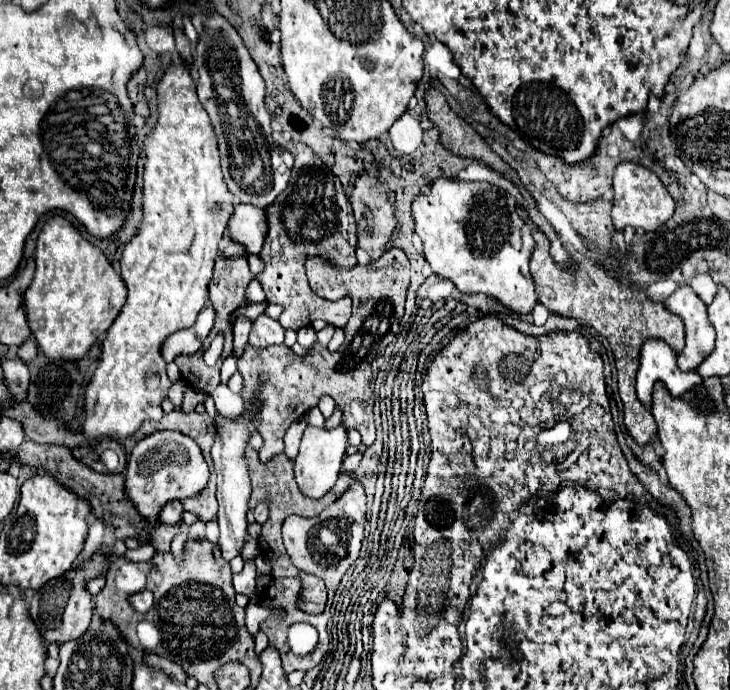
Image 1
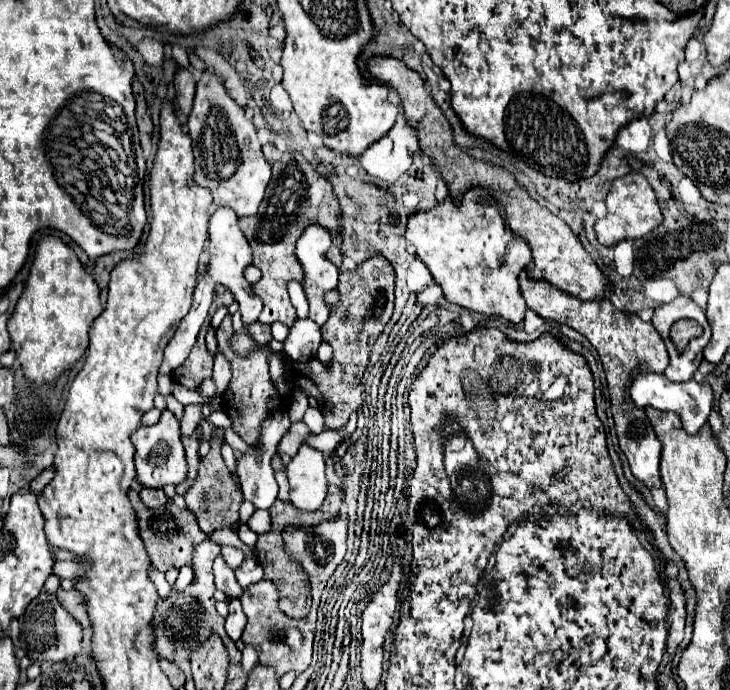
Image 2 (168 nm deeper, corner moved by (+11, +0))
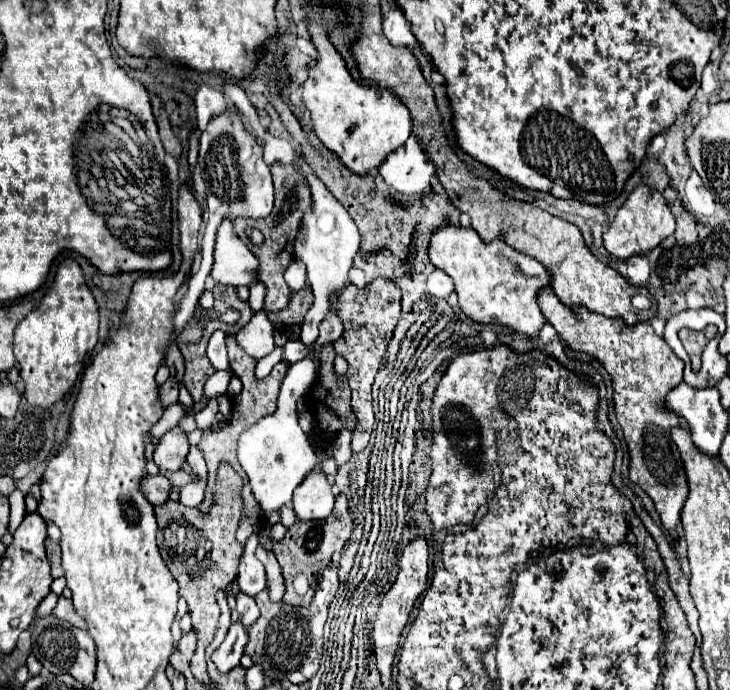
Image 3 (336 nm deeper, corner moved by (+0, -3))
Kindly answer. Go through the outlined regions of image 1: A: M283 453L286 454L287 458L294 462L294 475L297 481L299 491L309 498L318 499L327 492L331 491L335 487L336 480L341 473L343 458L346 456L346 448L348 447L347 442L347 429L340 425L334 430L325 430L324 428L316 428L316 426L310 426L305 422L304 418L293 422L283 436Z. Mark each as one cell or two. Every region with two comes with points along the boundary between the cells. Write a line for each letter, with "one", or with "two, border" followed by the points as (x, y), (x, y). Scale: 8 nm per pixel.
A: two, border (309, 425), (302, 434), (294, 461)

